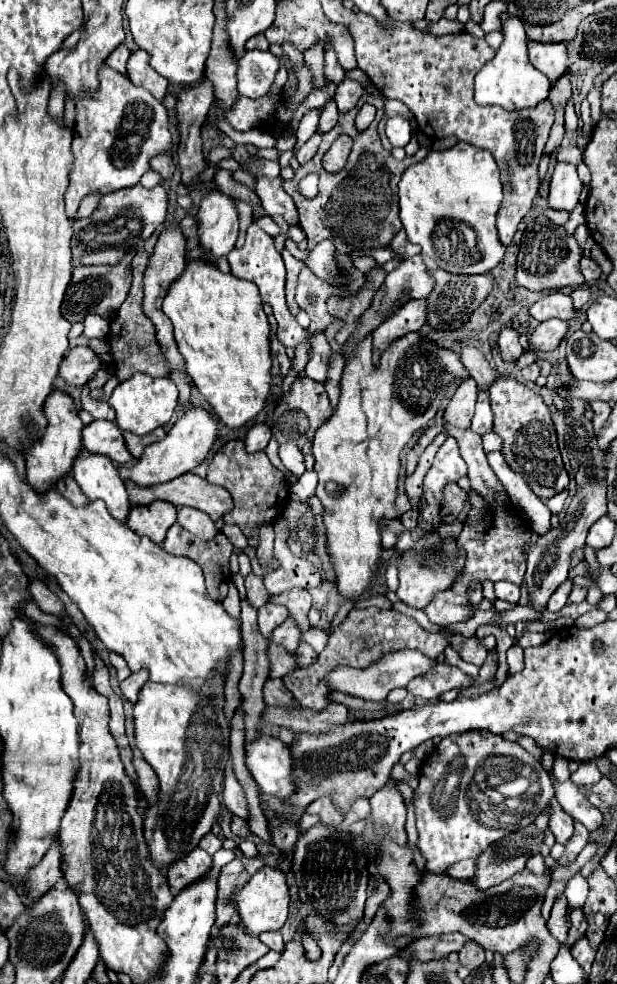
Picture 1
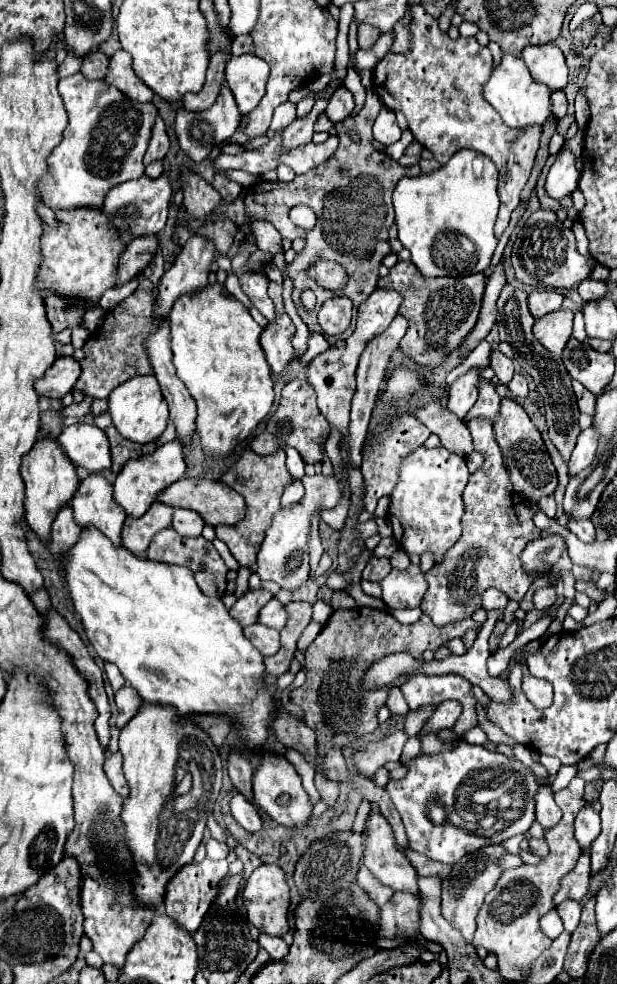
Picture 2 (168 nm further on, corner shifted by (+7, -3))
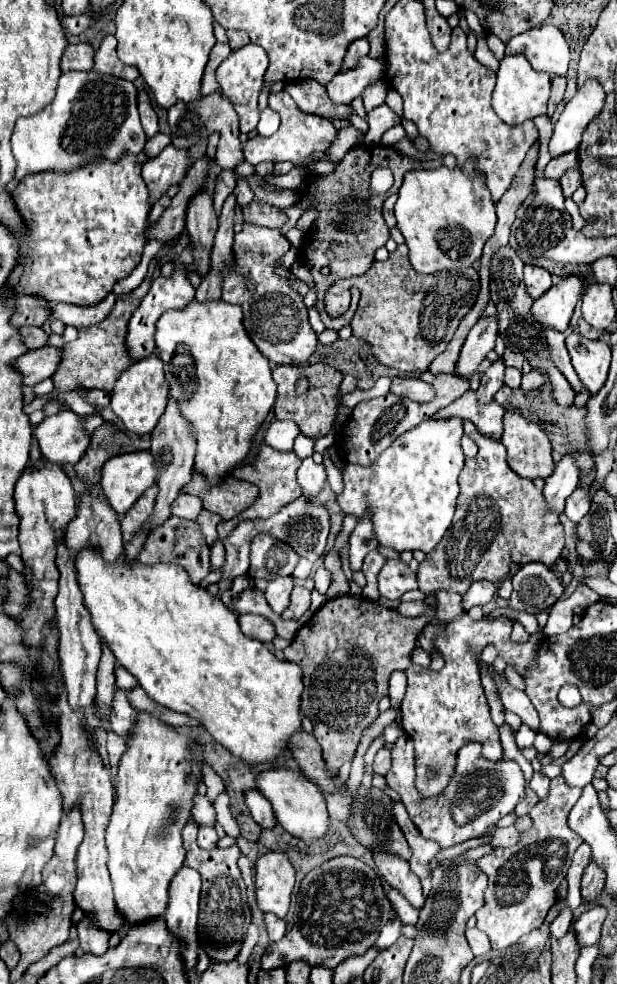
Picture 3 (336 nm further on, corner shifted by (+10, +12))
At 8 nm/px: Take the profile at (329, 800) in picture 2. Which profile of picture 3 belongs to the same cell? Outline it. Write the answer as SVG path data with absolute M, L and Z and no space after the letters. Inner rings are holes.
M341 596L317 610L313 618L299 630L295 640L283 650L285 658L303 670L303 714L313 720L313 736L323 748L325 762L329 764L329 770L337 772L341 764L349 758L353 758L355 748L359 744L361 732L377 718L379 714L379 700L387 696L387 682L393 670L407 670L411 666L411 654L415 650L415 642L425 628L425 624L435 616L437 606L435 598L427 598L431 602L431 608L417 618L405 618L397 610L387 610L377 602L371 602L363 596Z

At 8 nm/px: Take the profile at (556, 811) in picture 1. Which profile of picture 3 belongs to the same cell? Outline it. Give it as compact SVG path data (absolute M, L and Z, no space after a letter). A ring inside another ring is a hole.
M535 772L533 778L531 778L531 782L529 782L529 786L541 798L541 796L545 796L545 792L549 792L549 778L543 772Z

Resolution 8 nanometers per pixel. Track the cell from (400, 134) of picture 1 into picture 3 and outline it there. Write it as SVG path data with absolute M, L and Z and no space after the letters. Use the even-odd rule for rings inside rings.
M385 104L377 106L373 112L367 114L369 132L365 134L365 144L379 144L381 136L395 124L401 122L401 116L397 116L393 110L389 110Z

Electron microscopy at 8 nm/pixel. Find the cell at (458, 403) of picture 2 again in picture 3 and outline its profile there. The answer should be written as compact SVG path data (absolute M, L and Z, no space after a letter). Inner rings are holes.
M481 316L467 334L467 340L459 356L457 374L471 376L477 370L477 366L487 358L487 354L493 350L495 338L497 338L497 318Z

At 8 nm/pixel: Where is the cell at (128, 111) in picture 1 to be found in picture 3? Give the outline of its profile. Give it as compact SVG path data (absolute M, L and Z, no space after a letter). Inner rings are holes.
M65 72L59 78L57 94L39 114L21 116L17 120L11 148L17 160L15 178L21 180L27 174L41 170L69 172L95 158L117 160L125 152L143 150L145 132L137 112L137 88L117 76L89 72Z

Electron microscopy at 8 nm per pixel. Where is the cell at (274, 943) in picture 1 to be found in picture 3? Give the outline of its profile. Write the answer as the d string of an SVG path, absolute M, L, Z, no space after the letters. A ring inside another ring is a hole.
M265 914L265 928L269 934L269 940L281 940L285 936L285 922L281 918L277 918L275 914Z

